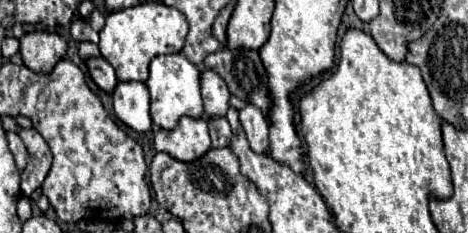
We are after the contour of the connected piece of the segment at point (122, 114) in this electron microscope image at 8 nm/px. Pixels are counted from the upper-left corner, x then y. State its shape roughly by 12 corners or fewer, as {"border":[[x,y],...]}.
{"border":[[119,83],[117,119],[133,131],[153,127],[145,83]]}

